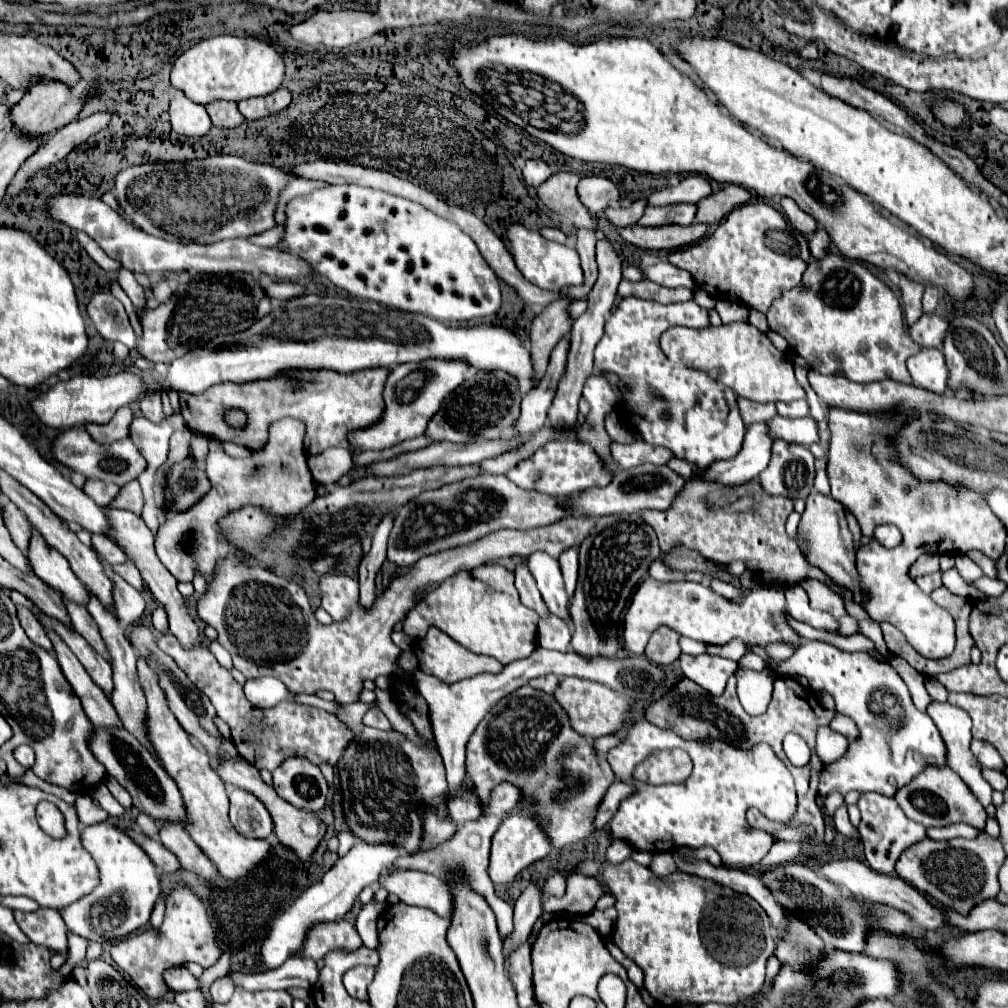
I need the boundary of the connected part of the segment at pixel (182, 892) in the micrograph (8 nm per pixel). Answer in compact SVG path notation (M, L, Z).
M176 883L166 901L164 923L158 929L148 927L122 937L116 945L112 945L110 955L116 967L126 971L138 988L150 999L160 1001L170 993L168 985L164 985L164 971L182 967L184 963L198 963L208 969L220 959L222 949L218 945L218 929L210 917L208 905L186 883Z

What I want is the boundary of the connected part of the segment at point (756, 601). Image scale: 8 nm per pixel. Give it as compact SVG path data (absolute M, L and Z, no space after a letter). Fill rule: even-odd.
M646 579L636 589L630 607L624 617L624 645L632 653L644 653L650 635L660 627L668 625L684 637L704 641L708 645L726 645L730 639L740 637L748 647L768 645L772 641L788 641L798 645L800 637L786 623L784 617L784 589L780 587L754 587L742 603L728 601L726 597L714 593L708 583L662 583L656 579Z

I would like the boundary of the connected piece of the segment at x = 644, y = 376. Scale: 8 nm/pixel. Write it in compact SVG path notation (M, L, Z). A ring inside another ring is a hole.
M636 297L622 299L618 303L618 307L606 317L604 335L594 349L594 367L604 369L604 371L612 371L612 373L620 375L626 385L630 385L632 395L630 395L628 403L622 405L620 415L628 427L634 427L642 433L646 443L664 445L666 449L672 449L672 453L678 459L684 459L684 461L698 465L698 467L708 467L714 461L736 457L736 453L740 451L740 445L744 441L746 429L744 429L744 421L738 413L736 395L732 389L712 381L702 371L694 371L694 369L686 369L686 367L672 367L668 363L668 359L664 357L664 353L658 347L658 339L668 327L674 327L674 325L706 327L708 325L708 311L698 307L694 301L662 305L656 301L644 301L644 299L636 299ZM652 393L656 393L656 395L660 393L660 395L664 395L664 399L662 401L654 401L654 399L644 401L644 395L652 395Z

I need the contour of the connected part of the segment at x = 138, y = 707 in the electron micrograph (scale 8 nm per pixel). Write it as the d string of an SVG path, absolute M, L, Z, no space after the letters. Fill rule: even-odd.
M88 593L88 613L94 617L96 625L100 627L100 635L104 639L104 645L110 653L110 663L112 663L112 671L114 671L114 691L110 695L110 701L114 703L116 707L116 713L122 721L122 725L138 739L138 741L144 741L144 745L148 747L148 751L154 755L152 751L152 745L148 743L148 737L144 733L144 711L146 711L146 699L144 699L144 693L140 689L140 683L138 683L138 675L136 675L136 651L132 649L124 629L120 627L120 621L118 617L110 611L110 609L104 609L104 605L100 605L100 601L96 601L96 597L92 597L92 593Z

